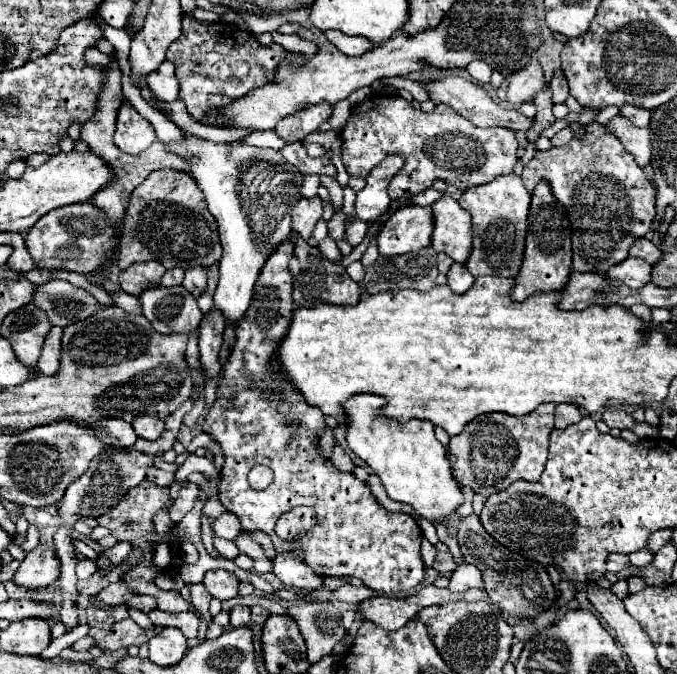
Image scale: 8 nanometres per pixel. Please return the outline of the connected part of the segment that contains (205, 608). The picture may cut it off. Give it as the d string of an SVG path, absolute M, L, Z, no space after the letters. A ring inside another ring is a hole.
M195 584L195 590L191 590L191 592L193 592L193 596L195 596L195 598L193 598L193 606L195 606L195 608L205 616L205 618L211 618L209 602L211 602L211 598L213 598L213 596L211 596L205 588L203 588L203 592L199 592L199 590L197 590L197 586L203 586L203 584Z

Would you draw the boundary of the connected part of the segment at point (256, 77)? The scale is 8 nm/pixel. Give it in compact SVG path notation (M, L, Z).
M183 14L183 32L167 50L167 60L175 64L175 74L181 84L179 98L185 102L193 120L201 122L209 108L225 106L231 100L247 94L251 88L273 80L277 64L285 58L279 44L263 46L257 38L235 24L227 24L227 32L215 32L215 24L199 24L191 14Z

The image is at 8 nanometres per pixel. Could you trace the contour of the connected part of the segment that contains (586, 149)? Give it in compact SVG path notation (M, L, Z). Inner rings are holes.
M599 122L587 124L585 134L581 138L573 138L567 146L537 150L535 156L525 164L521 180L529 192L537 186L537 182L545 180L551 186L557 202L567 210L567 218L571 222L573 270L577 272L603 274L611 266L623 262L631 244L645 236L655 220L655 186L647 178L645 170L637 166L635 158L621 146L621 142L617 142L617 136L611 130L605 130L605 126Z

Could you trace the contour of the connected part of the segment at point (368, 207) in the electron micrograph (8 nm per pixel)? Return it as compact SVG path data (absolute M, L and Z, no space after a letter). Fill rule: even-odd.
M389 156L379 166L375 166L369 176L365 178L365 188L357 192L355 200L355 216L349 216L349 220L363 220L373 222L377 220L391 204L391 198L387 196L389 180L401 170L403 158L401 156Z

